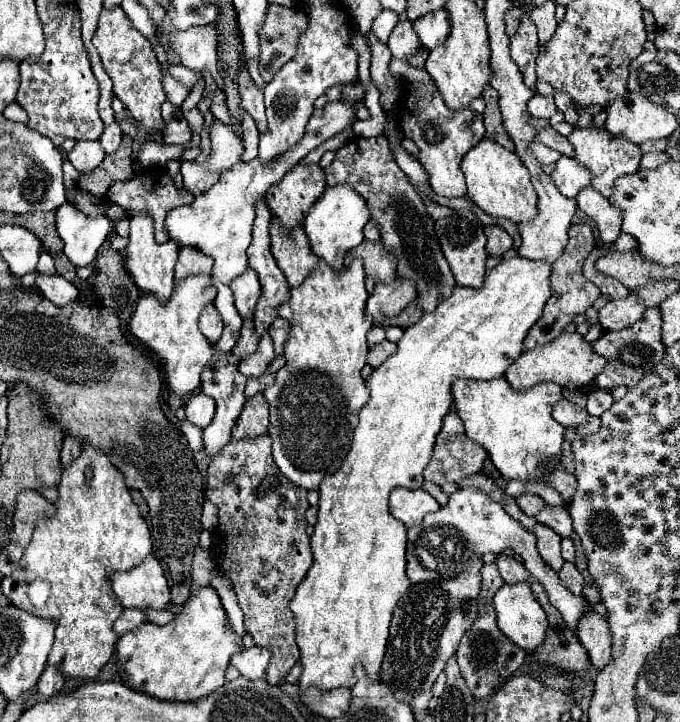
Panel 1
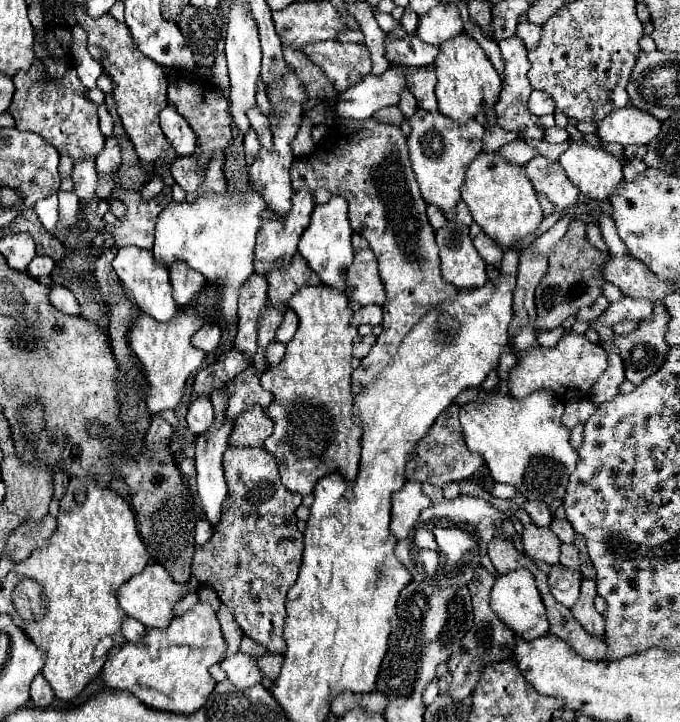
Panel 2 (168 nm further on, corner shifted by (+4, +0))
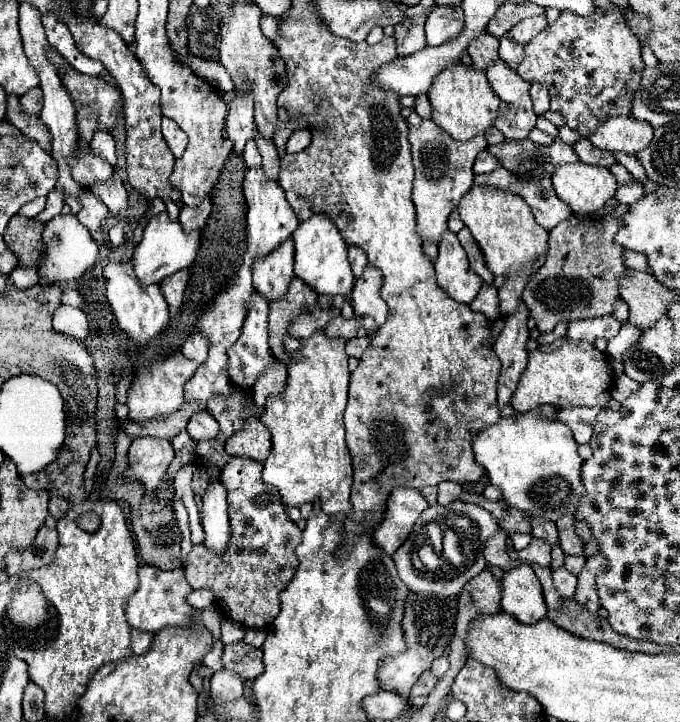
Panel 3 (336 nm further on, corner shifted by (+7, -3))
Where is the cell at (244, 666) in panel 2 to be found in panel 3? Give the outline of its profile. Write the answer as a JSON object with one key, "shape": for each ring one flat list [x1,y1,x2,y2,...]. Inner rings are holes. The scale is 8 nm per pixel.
{"shape":[[228,670,216,672,210,680,210,698,218,704,234,702,236,698,242,696,242,692,244,692,244,682]]}

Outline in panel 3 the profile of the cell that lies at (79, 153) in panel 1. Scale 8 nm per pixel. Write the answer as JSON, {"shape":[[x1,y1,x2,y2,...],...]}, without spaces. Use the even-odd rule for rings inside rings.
{"shape":[[84,190,84,194,78,198,78,202,82,204,82,210,76,216,88,228,88,232,94,234,96,230,102,228,102,222,108,216,108,208,90,190]]}

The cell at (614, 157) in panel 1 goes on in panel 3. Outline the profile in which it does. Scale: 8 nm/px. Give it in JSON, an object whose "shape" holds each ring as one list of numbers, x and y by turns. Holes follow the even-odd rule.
{"shape":[[584,162,564,164,552,176,554,192,574,214,592,214,600,210,616,192,616,178,608,168,588,166]]}

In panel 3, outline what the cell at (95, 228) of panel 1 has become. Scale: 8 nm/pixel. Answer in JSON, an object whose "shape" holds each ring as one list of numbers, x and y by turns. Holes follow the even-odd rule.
{"shape":[[36,198,36,200,28,202,28,204,24,204,24,206,18,210,18,214,26,216,26,218,32,218,32,216,36,216,44,206,46,206,46,200,44,200,44,198]]}

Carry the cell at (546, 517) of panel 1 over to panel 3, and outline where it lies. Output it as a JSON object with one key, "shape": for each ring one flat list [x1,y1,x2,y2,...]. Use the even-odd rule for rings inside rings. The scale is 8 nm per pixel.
{"shape":[[562,530,560,532,560,546,566,554,584,556,584,542,580,540,580,536,576,536,574,530]]}

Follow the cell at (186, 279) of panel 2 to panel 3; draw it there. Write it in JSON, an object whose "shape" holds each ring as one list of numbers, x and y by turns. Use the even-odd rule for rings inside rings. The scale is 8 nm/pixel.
{"shape":[[182,270,182,272,176,272,168,278,164,278,160,282,160,288,162,288,162,294,168,302,168,310,170,310,170,316,174,316,182,304,182,296,184,296,184,290,186,290,186,282,188,282,188,270]]}

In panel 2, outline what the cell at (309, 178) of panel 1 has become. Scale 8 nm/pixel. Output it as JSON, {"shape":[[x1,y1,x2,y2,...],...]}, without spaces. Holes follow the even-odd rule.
{"shape":[[309,189,293,191,291,199,293,199,291,213,287,213,287,217,283,217,283,221,279,221,279,217,271,217,271,213,267,213,267,209,263,209,263,213,261,213,261,227,257,233,257,247,255,247,255,273,265,275,273,267,283,267,297,253,299,237,309,225,309,217,315,207,315,201,313,201,313,193,309,193]]}

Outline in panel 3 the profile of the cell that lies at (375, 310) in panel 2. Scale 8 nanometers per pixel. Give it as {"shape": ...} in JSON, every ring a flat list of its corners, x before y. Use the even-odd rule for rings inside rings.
{"shape":[[338,316,338,318,330,320,330,324,324,328,324,334,328,338,344,338,344,340,350,340,350,338,356,336,356,332,358,332,360,326,362,326,362,320,360,318,346,320,346,318]]}

